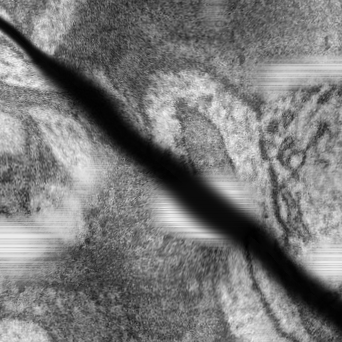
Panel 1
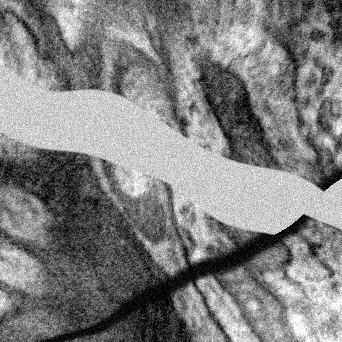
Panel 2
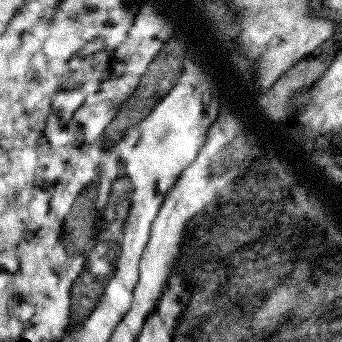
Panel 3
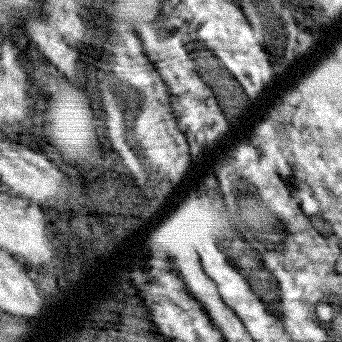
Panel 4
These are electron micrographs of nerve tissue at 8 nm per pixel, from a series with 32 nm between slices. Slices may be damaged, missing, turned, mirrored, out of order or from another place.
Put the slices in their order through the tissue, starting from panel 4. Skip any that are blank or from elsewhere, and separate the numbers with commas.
4, 3, 2, 1

